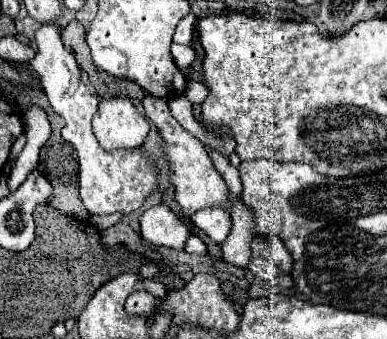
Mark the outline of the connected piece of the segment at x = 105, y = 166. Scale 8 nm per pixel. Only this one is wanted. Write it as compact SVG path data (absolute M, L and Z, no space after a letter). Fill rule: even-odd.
M56 23L42 25L36 33L36 43L38 43L38 53L28 65L32 71L40 75L40 85L46 91L52 109L66 121L62 137L78 153L78 163L80 163L78 181L80 181L82 203L92 215L134 213L158 187L158 169L154 165L154 159L146 151L142 151L142 147L118 149L118 151L102 149L92 131L92 117L98 109L98 95L92 93L86 83L82 83L80 67L74 55L66 51L60 41L60 27Z

